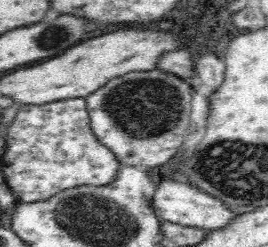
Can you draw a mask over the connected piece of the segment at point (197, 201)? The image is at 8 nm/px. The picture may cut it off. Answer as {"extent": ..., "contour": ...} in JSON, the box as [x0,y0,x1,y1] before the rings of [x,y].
{"extent":[152,180,241,231],"contour":[[[165,180],[154,193],[152,201],[154,212],[162,220],[176,223],[183,227],[203,229],[210,231],[223,231],[231,222],[241,214],[234,212],[231,205],[223,203],[219,198],[199,191],[195,187],[189,187],[185,181]]]}

